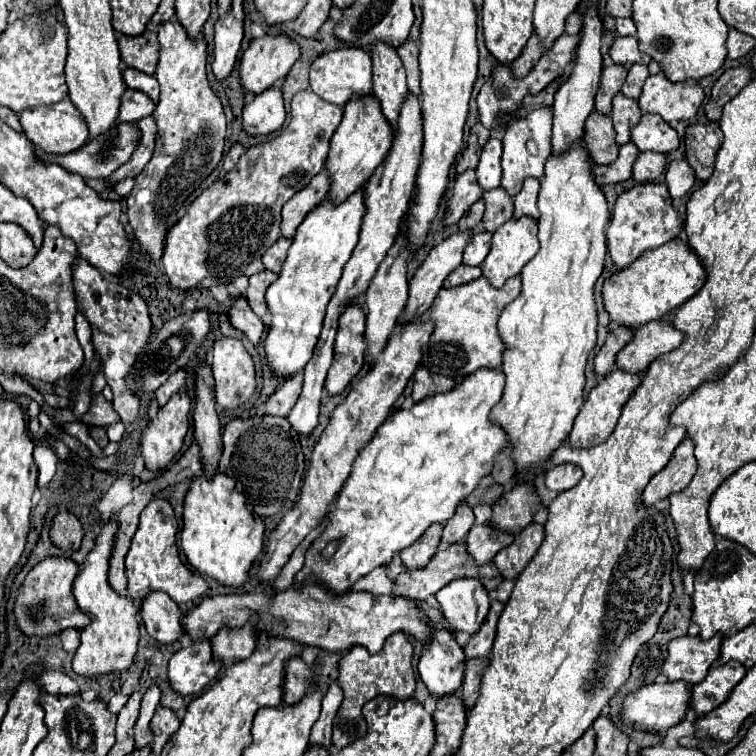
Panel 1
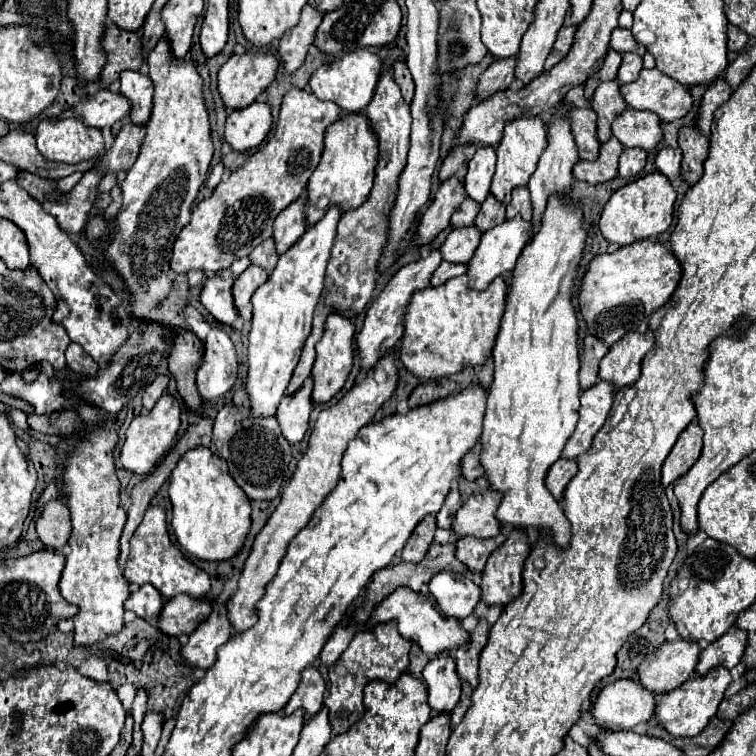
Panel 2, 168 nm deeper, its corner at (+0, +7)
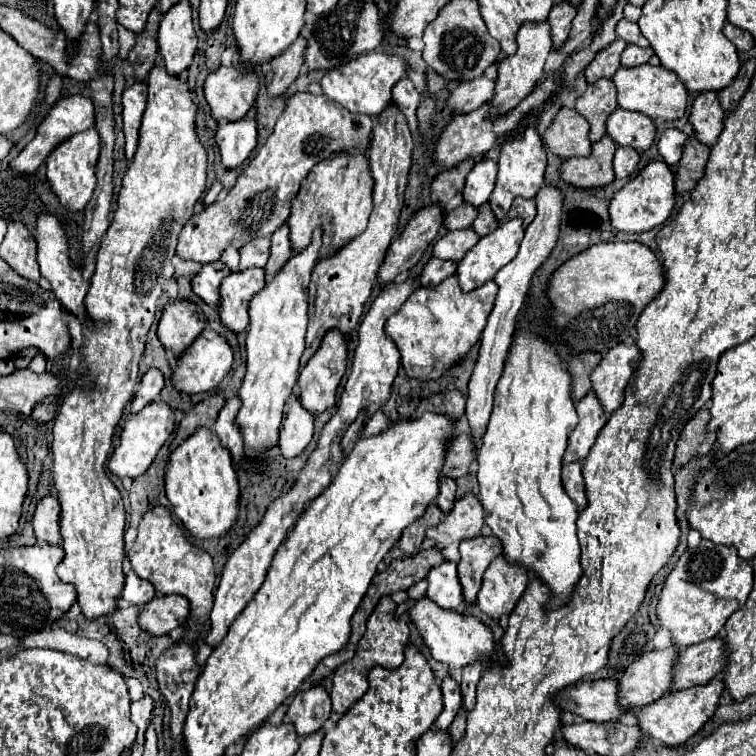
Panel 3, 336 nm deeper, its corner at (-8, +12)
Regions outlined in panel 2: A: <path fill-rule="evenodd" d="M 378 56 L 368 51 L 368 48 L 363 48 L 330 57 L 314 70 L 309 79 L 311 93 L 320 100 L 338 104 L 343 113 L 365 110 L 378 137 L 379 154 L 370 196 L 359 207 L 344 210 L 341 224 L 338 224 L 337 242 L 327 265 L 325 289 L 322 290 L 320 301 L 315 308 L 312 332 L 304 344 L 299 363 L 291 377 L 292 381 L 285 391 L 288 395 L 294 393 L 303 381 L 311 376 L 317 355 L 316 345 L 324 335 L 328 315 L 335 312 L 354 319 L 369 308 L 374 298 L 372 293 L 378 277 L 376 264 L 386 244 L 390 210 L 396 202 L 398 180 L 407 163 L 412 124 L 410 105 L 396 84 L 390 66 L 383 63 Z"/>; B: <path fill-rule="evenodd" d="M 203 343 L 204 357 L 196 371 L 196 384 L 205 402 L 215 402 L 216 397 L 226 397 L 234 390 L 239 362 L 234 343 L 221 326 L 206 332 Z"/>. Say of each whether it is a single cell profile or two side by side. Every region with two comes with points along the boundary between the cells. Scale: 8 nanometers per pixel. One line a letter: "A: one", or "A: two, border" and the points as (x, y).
A: two, border (384, 63), (373, 94), (364, 107), (365, 109)
B: one

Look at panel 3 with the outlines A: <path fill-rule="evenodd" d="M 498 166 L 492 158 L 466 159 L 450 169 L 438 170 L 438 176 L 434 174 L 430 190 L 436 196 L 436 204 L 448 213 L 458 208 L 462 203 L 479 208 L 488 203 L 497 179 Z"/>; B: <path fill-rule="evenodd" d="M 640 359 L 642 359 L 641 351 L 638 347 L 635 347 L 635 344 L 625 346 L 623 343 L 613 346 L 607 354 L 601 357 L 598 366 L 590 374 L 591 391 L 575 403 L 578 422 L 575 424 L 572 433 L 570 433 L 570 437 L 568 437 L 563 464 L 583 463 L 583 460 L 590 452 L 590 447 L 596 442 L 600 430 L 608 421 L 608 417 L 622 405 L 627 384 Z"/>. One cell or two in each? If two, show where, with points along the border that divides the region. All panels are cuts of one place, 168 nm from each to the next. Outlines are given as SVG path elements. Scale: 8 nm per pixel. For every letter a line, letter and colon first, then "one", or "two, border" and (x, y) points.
A: two, border (476, 160), (464, 180), (461, 191), (464, 202)
B: two, border (590, 391), (599, 404), (607, 417)

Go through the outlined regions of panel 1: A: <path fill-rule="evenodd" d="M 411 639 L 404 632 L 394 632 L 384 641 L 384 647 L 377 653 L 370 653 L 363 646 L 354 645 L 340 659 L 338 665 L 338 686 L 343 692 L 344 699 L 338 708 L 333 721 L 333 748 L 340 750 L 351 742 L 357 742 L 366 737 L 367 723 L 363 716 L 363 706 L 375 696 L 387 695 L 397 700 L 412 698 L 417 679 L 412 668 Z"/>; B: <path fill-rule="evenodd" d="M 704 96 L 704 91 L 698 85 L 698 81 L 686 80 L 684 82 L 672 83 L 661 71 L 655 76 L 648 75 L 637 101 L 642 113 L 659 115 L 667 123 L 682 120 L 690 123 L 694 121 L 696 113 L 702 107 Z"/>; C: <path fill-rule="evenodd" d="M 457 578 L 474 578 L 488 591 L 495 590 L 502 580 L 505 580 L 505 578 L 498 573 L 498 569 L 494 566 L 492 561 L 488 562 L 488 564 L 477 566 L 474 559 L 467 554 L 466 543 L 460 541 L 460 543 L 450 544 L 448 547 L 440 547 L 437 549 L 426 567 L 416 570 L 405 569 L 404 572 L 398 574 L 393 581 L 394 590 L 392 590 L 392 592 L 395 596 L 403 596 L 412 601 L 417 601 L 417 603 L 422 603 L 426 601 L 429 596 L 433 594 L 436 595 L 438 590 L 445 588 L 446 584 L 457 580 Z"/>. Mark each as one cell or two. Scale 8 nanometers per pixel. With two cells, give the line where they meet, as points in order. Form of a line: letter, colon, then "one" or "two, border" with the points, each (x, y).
A: one
B: one
C: one

